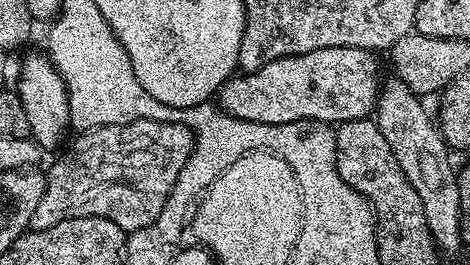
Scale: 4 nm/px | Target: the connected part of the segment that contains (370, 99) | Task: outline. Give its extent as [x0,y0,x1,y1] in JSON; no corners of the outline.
[216,48,380,126]

